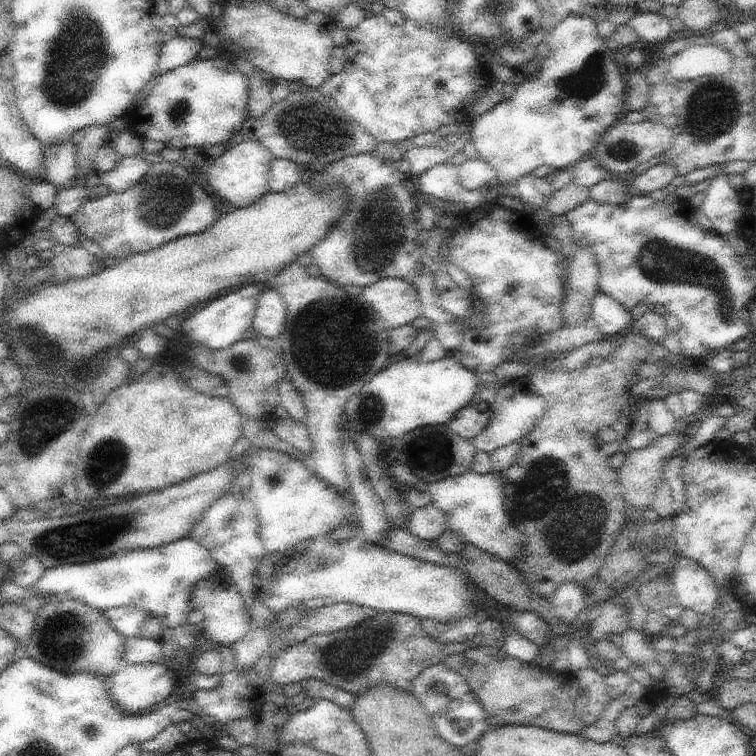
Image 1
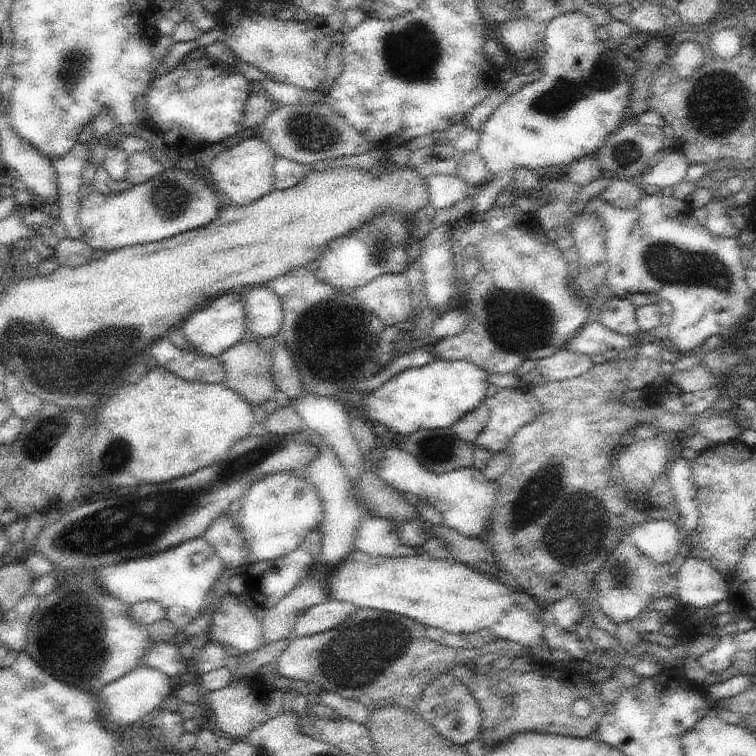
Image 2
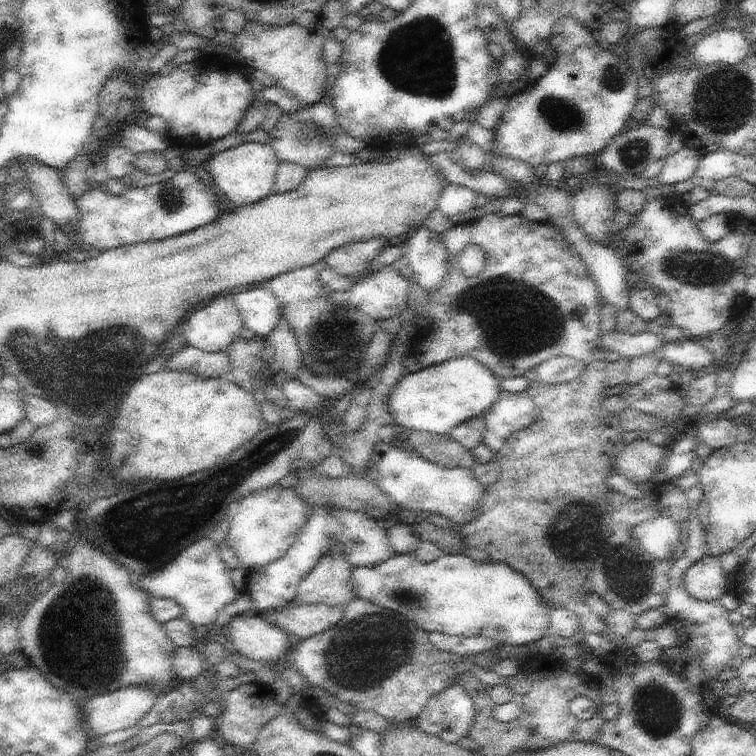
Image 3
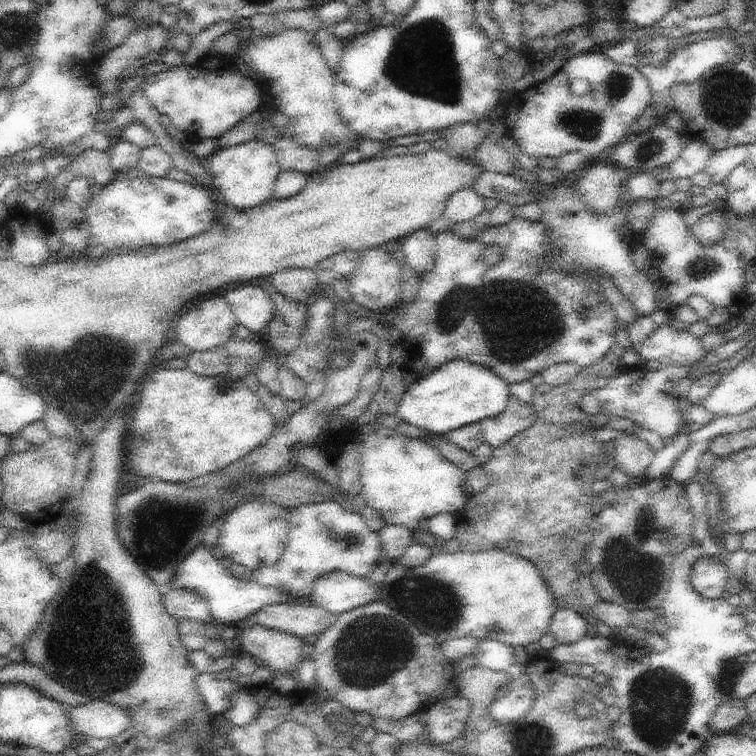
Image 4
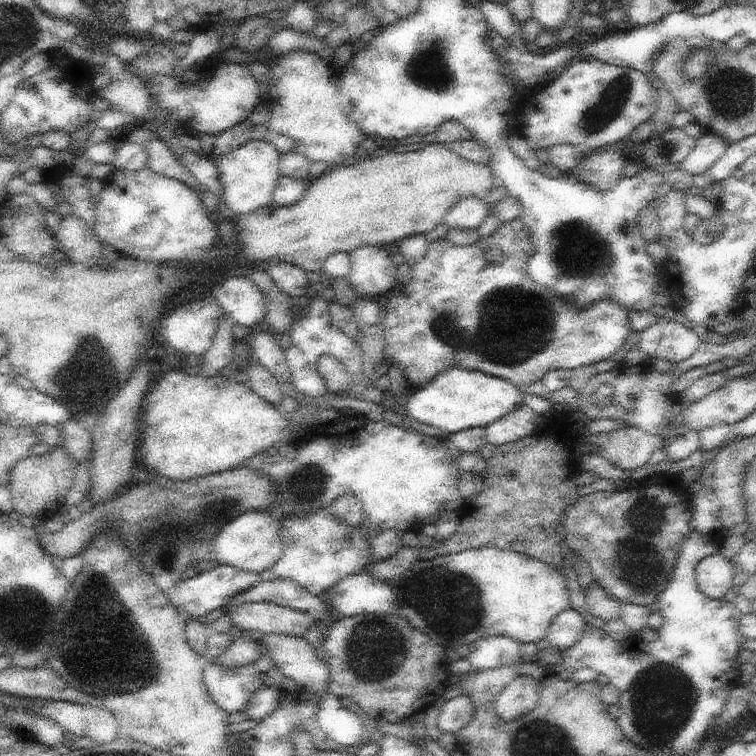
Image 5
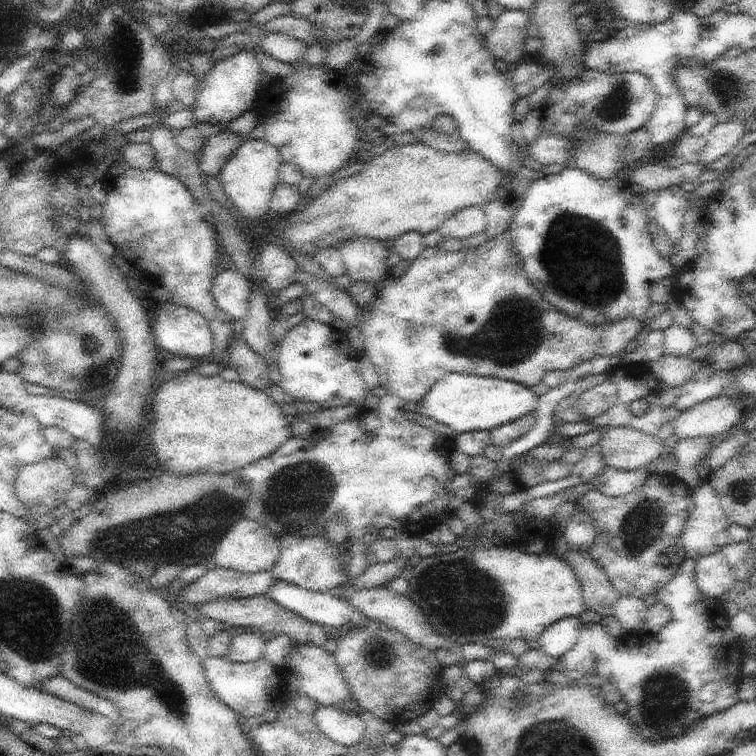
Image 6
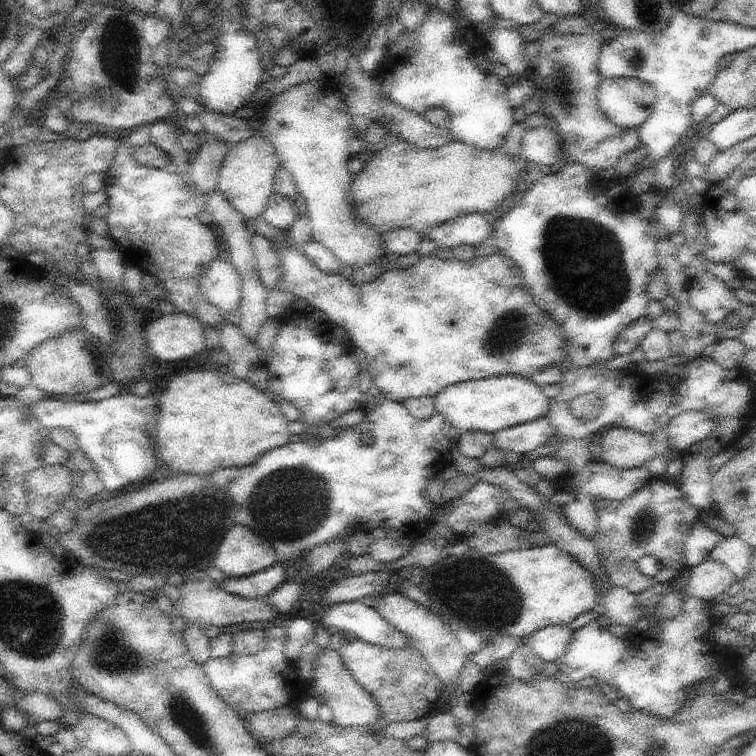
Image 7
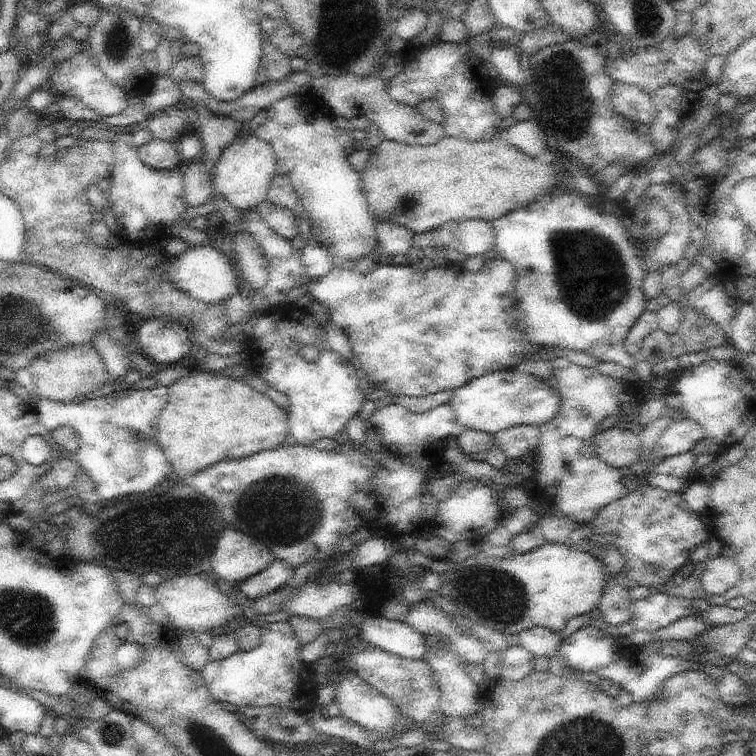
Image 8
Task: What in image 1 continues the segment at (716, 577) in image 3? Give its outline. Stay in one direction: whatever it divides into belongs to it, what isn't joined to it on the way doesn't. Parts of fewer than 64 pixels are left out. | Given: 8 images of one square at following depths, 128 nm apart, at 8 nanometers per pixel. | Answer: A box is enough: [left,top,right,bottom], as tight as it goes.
[672,557,722,614]

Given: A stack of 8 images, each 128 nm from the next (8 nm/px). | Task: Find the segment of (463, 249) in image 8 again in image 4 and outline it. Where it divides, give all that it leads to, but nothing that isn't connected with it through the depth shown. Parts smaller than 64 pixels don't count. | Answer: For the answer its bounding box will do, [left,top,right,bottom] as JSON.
[445,187,485,223]

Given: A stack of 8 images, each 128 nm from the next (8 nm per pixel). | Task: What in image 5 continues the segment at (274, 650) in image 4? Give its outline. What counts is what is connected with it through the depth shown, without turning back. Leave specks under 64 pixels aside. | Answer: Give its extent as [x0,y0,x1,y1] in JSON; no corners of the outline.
[262,634,330,695]

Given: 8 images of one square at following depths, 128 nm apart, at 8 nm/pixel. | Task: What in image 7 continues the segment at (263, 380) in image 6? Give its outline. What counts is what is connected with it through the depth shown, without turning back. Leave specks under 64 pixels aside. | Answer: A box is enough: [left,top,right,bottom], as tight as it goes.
[218,320,262,380]

